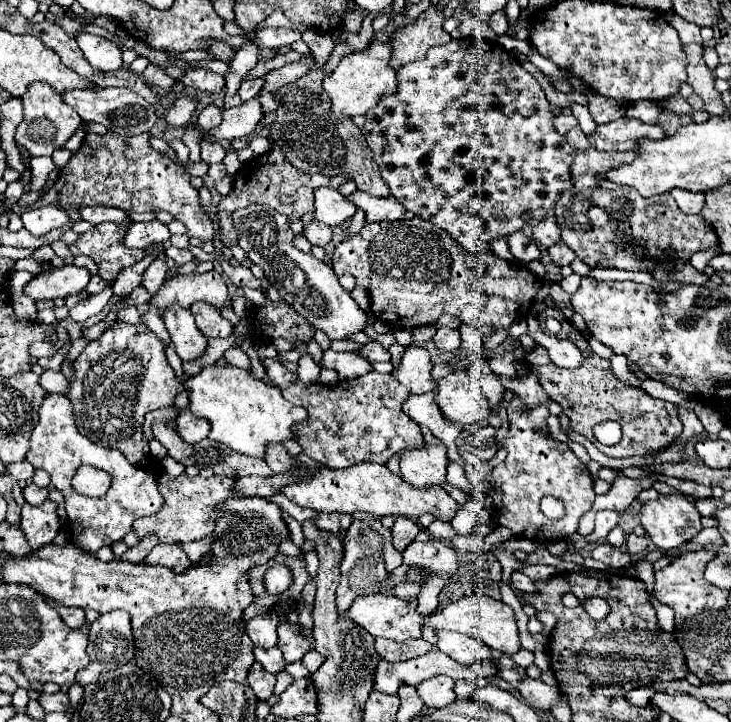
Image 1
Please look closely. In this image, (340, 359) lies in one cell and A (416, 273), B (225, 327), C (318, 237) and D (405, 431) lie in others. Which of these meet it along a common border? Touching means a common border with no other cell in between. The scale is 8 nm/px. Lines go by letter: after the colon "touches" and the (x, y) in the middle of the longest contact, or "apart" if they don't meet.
A: apart
B: apart
C: apart
D: touches (357, 376)

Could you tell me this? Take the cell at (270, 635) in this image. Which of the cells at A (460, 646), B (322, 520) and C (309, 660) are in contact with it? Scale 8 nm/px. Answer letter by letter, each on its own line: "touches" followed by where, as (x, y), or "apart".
A: apart
B: apart
C: apart

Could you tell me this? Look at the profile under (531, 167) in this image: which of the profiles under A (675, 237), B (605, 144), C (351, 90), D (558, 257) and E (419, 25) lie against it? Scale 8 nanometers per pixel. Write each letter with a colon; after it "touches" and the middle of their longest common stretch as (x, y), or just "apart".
A: touches (570, 179)
B: apart
C: touches (385, 95)
D: apart
E: touches (425, 54)

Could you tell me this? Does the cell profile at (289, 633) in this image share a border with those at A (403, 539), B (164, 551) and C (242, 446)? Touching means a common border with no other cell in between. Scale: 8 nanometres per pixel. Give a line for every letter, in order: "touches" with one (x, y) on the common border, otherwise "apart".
A: apart
B: apart
C: apart

